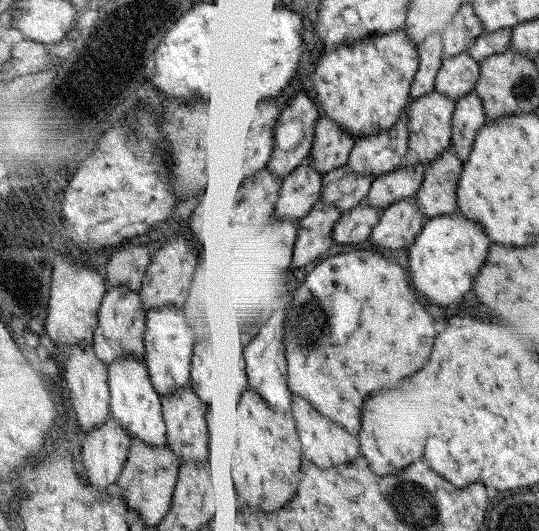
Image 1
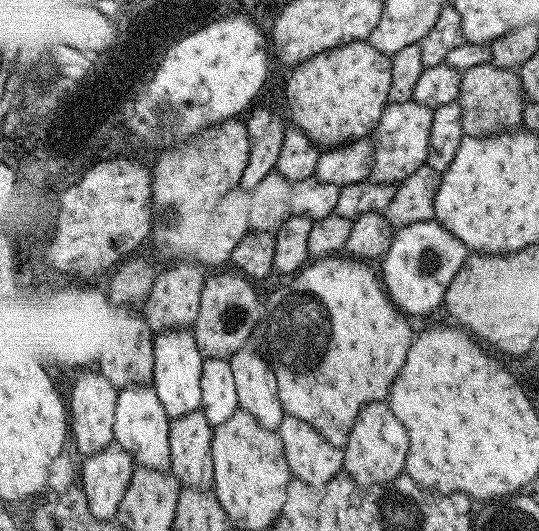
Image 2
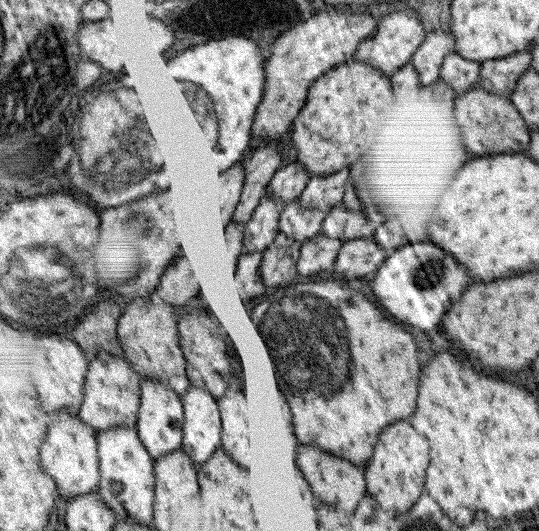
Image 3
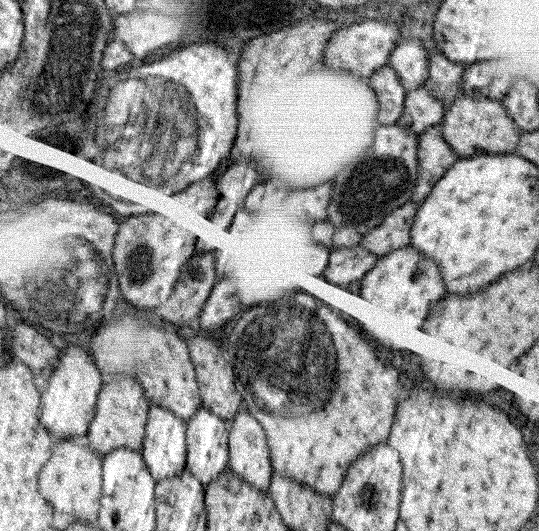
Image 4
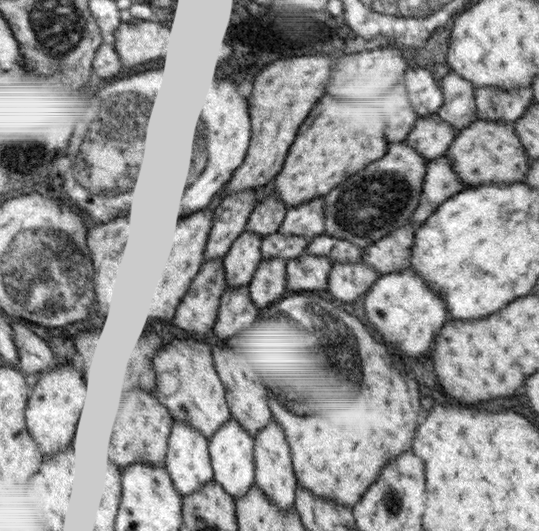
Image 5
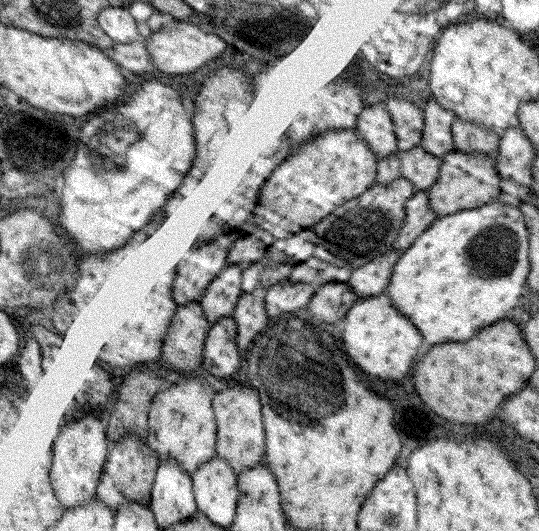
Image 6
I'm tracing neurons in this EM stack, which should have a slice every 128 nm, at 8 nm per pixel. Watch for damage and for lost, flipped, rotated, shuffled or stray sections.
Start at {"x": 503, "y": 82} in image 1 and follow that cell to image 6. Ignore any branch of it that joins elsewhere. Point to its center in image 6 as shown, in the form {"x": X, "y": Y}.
{"x": 466, "y": 182}

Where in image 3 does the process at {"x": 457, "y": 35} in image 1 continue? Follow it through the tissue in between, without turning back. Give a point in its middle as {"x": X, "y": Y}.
{"x": 428, "y": 60}

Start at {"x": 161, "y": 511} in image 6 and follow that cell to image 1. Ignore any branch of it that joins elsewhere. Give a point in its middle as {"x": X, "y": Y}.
{"x": 170, "y": 342}

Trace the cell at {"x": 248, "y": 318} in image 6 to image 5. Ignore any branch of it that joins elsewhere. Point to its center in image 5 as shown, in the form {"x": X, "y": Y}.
{"x": 270, "y": 281}

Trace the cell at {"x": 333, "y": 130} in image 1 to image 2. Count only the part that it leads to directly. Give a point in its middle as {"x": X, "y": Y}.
{"x": 299, "y": 157}

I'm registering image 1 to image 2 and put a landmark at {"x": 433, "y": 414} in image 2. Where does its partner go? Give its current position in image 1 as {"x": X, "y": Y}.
{"x": 452, "y": 416}

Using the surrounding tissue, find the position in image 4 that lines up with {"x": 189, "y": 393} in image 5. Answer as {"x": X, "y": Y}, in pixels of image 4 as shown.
{"x": 164, "y": 397}

